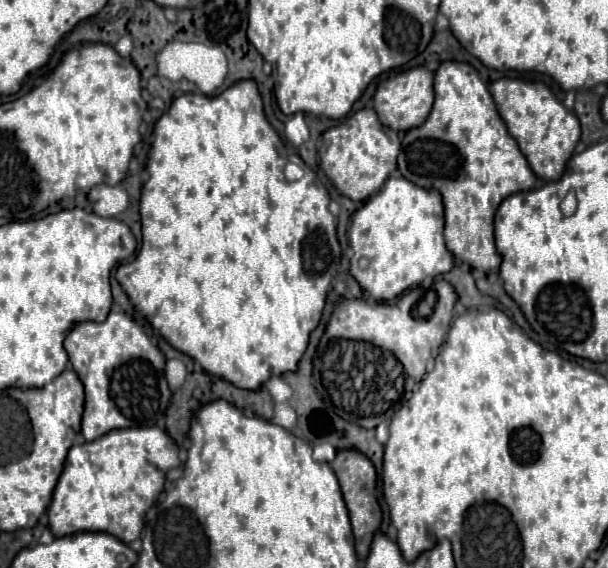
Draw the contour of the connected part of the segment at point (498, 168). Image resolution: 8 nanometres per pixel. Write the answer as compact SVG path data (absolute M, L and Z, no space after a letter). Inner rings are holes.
M446 60L438 66L434 76L434 104L430 116L422 126L404 134L402 150L398 156L398 170L410 182L440 192L446 222L444 240L454 258L460 258L472 268L480 268L484 272L498 272L502 256L496 254L498 250L494 246L494 212L510 194L534 188L536 176L530 170L524 154L518 150L518 144L508 134L486 84L470 64Z

